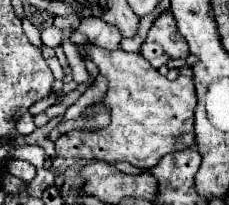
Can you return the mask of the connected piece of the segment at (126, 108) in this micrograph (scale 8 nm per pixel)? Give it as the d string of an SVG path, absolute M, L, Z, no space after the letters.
M94 45L84 49L108 79L104 103L110 109L112 121L102 131L72 131L62 135L60 143L54 143L56 159L50 169L52 175L62 173L82 159L100 159L106 163L128 161L138 169L152 169L164 155L194 147L196 91L192 87L192 77L180 75L176 81L168 81L140 53L126 53L122 49L108 51Z

